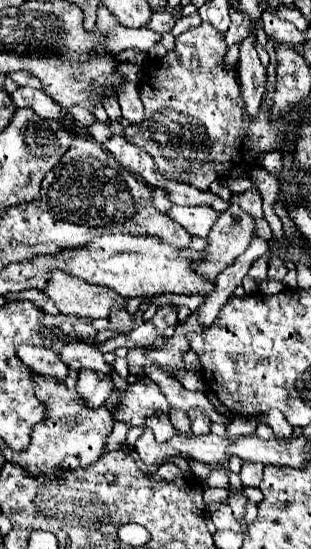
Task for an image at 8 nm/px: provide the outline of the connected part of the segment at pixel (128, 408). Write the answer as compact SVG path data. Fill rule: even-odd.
M136 381L128 385L126 391L110 395L104 405L112 413L114 421L124 421L132 427L142 427L144 417L154 415L154 411L168 413L170 409L160 387L146 381Z

